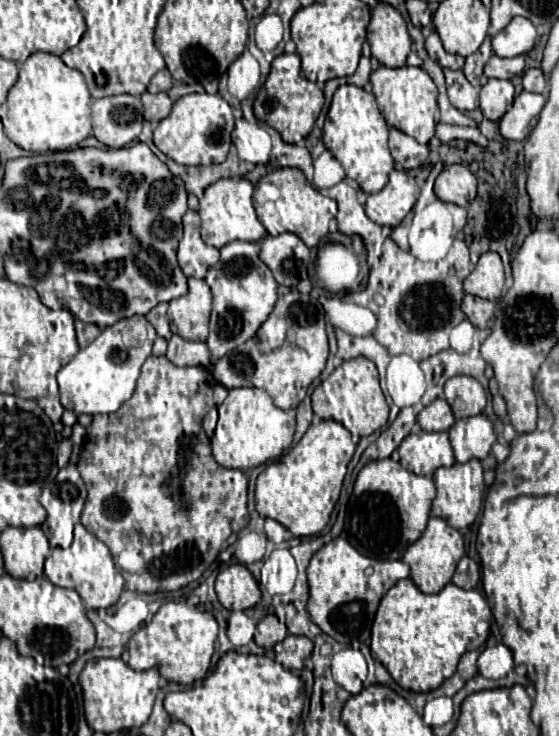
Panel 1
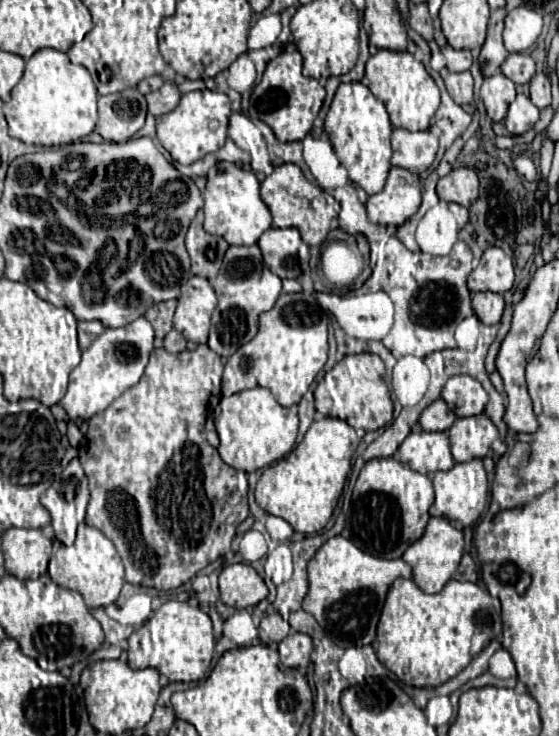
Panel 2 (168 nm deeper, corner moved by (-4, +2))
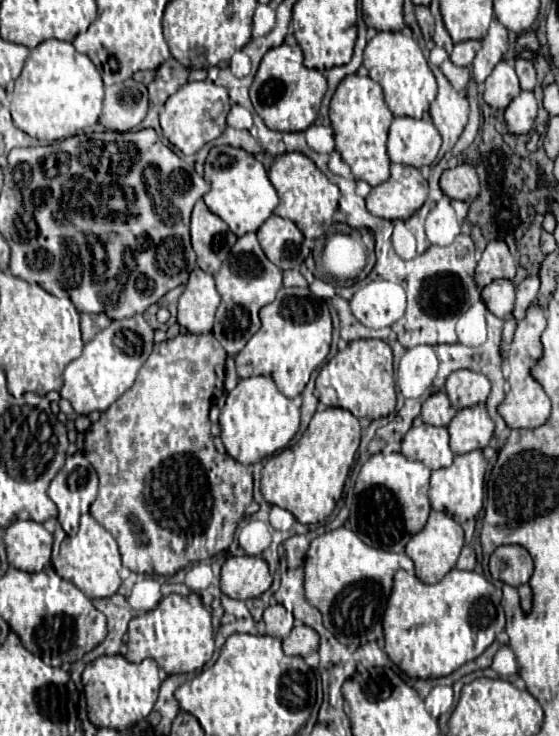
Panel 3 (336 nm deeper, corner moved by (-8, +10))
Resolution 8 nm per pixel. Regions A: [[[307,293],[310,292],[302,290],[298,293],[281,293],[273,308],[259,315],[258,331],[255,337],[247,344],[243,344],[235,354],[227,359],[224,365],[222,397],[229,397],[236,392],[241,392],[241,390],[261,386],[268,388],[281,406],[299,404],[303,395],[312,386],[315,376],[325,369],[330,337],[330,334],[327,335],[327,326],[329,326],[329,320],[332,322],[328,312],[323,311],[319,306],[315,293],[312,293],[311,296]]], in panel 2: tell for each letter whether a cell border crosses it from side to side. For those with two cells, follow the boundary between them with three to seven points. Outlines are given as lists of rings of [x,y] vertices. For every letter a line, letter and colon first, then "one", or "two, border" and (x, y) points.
A: one

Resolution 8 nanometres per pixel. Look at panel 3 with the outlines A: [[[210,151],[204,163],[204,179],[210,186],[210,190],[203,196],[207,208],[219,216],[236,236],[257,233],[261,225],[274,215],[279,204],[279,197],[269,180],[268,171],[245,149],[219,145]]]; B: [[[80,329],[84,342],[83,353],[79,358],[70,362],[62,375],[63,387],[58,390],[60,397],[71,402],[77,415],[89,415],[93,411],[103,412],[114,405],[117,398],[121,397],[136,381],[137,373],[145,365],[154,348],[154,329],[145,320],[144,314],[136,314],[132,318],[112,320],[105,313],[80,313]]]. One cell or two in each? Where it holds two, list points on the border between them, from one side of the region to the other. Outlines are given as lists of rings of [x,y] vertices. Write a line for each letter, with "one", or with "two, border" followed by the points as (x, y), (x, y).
A: one
B: two, border (110, 321), (107, 326), (84, 343)

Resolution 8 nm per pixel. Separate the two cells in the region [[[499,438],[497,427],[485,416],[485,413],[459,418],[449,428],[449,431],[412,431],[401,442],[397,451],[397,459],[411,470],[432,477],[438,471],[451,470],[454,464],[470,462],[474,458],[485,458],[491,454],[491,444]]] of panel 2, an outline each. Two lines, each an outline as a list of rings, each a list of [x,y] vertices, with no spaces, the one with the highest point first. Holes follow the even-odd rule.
[[[485,413],[459,418],[449,428],[451,455],[456,463],[470,462],[491,454],[491,444],[499,438],[497,427]]]
[[[412,431],[399,445],[396,456],[403,466],[429,477],[438,471],[451,470],[456,464],[451,455],[448,431]]]

